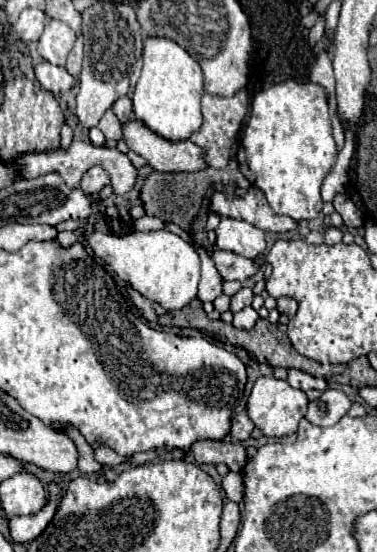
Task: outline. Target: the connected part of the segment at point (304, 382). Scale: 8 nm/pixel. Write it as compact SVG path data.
M289 370L289 376L287 376L287 382L293 386L293 388L299 388L299 390L309 390L309 388L315 388L315 390L327 390L329 384L327 380L321 380L317 376L309 376L307 372L301 372L301 370Z

